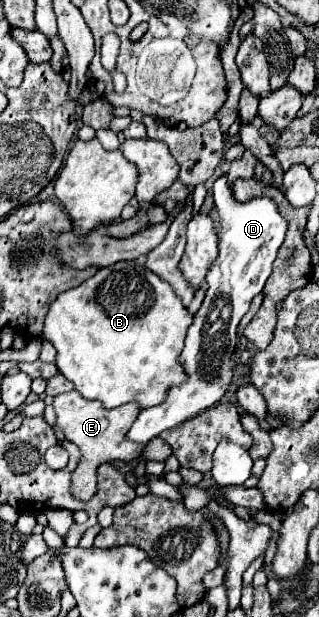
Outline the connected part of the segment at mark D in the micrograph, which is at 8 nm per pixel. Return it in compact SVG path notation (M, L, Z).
M219 176L213 184L215 206L221 216L221 226L217 230L219 236L219 256L209 270L207 284L209 290L201 308L195 314L193 324L185 336L185 348L181 352L181 362L187 372L185 384L173 386L167 392L165 404L145 408L139 412L131 430L127 432L127 440L135 444L147 444L151 438L159 436L163 430L181 424L193 414L203 412L205 408L219 402L233 378L233 352L237 344L237 326L243 314L249 310L251 300L263 290L273 260L277 256L279 246L285 240L287 222L277 212L277 206L269 198L254 198L247 204L237 204L233 200L231 188L227 186L227 176Z

